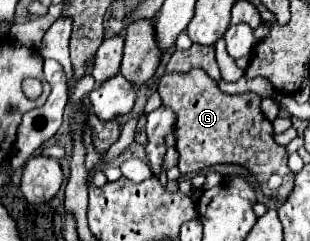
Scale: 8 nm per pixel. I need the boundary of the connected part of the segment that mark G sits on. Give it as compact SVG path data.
M192 68L188 72L166 72L160 78L158 94L162 104L172 108L178 116L174 132L180 154L178 168L182 176L222 162L242 164L258 178L266 196L278 200L286 200L286 196L290 196L294 174L286 164L288 152L284 146L274 142L272 124L264 118L260 110L262 98L256 92L236 96L224 94L202 68Z

